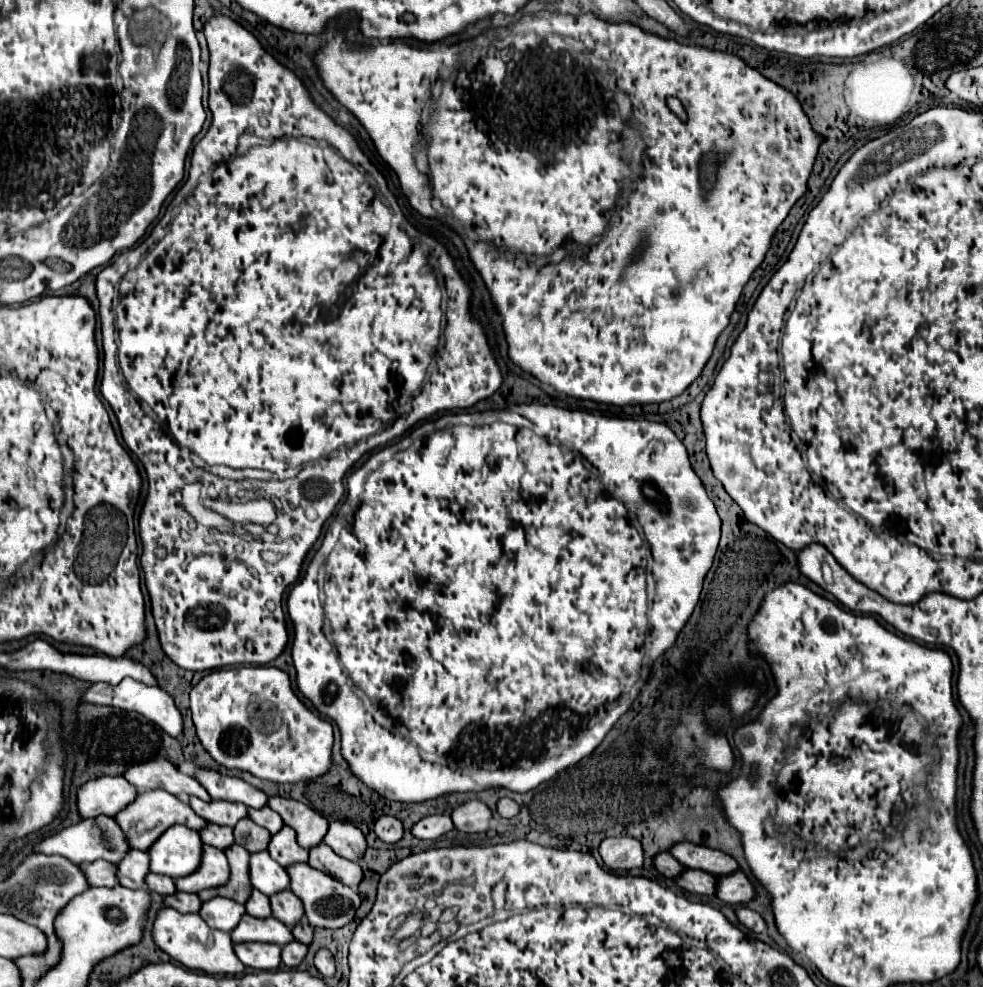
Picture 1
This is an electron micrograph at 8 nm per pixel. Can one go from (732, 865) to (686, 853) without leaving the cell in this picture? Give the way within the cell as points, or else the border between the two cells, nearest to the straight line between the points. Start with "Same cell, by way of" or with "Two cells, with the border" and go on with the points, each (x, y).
Same cell, by way of (690, 861)

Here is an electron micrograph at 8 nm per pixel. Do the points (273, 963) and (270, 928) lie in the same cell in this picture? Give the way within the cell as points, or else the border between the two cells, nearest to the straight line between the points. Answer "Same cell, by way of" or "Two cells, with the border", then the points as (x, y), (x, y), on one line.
Two cells, with the border (235, 945), (239, 943), (259, 942), (277, 944), (278, 946), (282, 947)

